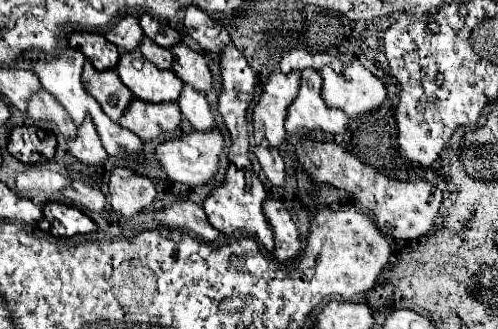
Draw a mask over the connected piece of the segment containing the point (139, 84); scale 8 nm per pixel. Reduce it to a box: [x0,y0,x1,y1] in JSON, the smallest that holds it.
[116,51,182,101]

